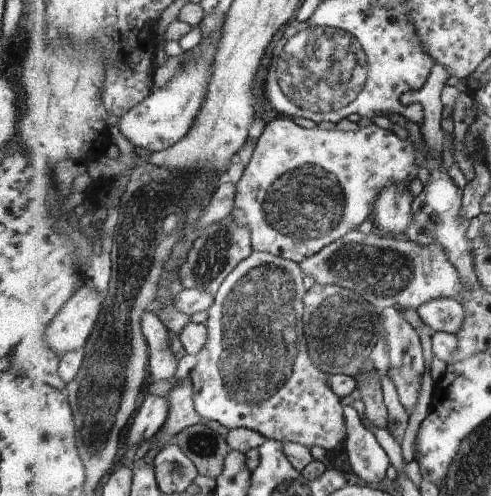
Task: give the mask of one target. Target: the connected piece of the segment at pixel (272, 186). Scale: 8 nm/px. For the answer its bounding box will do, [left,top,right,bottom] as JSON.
[232,116,429,263]

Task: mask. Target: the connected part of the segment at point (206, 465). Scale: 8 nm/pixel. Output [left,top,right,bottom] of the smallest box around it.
[175,422,231,479]

